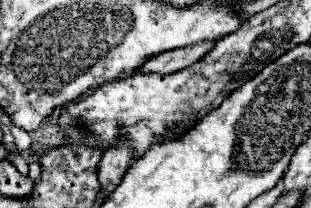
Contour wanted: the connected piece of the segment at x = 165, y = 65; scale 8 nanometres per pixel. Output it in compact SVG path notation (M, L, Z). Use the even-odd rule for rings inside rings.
M200 43L200 45L172 49L172 51L152 55L140 65L140 71L142 73L174 73L174 71L180 71L180 69L196 63L202 57L202 53L208 53L208 49L212 49L212 45L214 43Z

